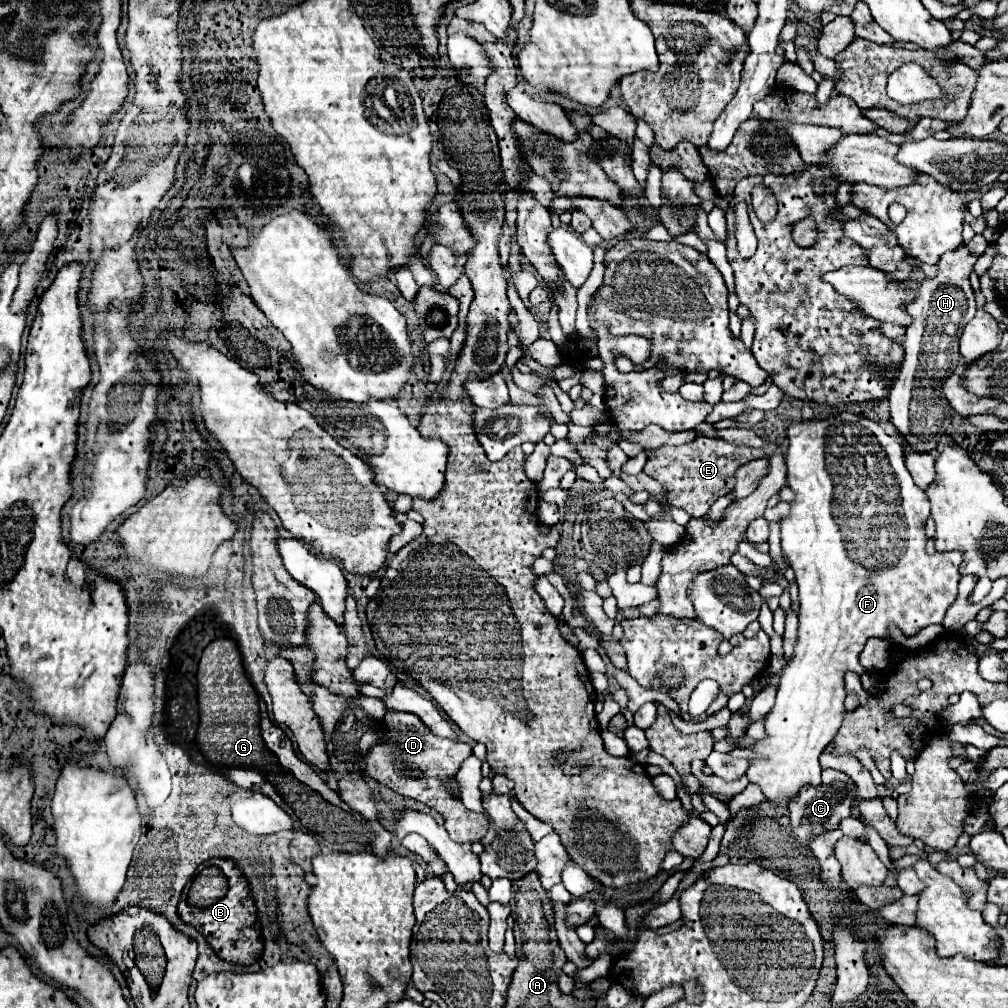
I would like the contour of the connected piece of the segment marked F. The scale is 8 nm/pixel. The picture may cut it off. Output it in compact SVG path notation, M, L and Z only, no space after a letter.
M840 412L832 418L826 420L800 420L800 422L792 422L788 426L788 450L786 450L786 466L788 466L788 474L786 474L786 484L788 488L794 492L794 500L790 502L790 514L784 516L780 520L780 528L782 528L782 550L784 556L790 562L790 568L796 574L796 582L800 588L800 628L798 628L798 644L794 650L794 660L784 668L782 672L782 680L778 684L778 694L776 694L776 704L770 710L770 714L764 720L764 738L756 740L750 750L756 754L756 758L750 760L750 768L746 772L746 778L752 784L758 784L766 796L768 802L780 806L780 804L790 804L792 798L806 786L820 786L820 764L818 764L818 756L822 754L822 750L832 742L832 738L836 736L840 724L842 724L842 714L844 714L844 674L848 670L864 674L864 668L858 662L858 654L862 652L864 644L868 638L882 638L888 640L890 638L890 624L894 624L896 628L902 630L904 636L914 636L918 634L924 626L930 624L944 624L944 616L946 610L950 608L950 604L956 600L956 588L958 588L958 580L960 580L960 564L962 564L962 556L960 552L952 550L952 552L936 552L934 556L928 556L924 550L924 522L930 516L930 502L926 498L926 494L912 482L912 476L908 474L908 468L904 466L904 454L902 454L902 446L900 442L890 436L882 424L866 420L862 414L854 414L854 412Z

